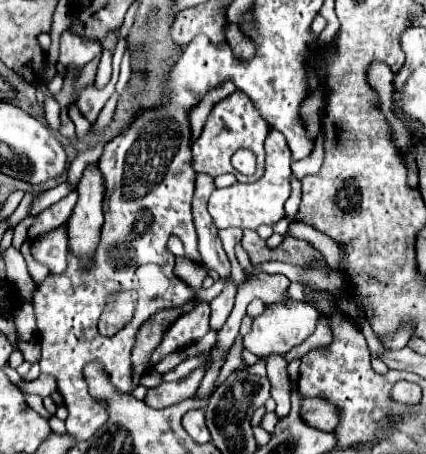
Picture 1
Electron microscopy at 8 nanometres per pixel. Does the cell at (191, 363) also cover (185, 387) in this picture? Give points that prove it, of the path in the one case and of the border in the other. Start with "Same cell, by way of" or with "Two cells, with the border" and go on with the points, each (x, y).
Two cells, with the border (163, 382), (171, 383), (171, 381), (178, 381), (179, 379), (186, 377), (191, 371), (193, 371), (197, 367), (204, 366)

